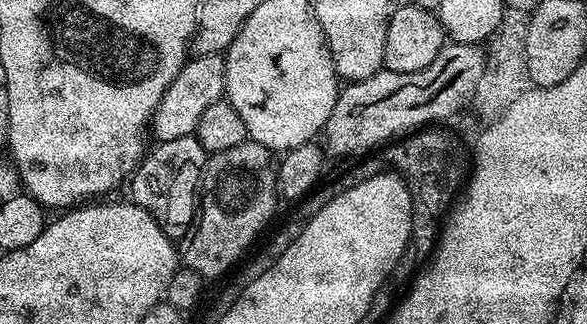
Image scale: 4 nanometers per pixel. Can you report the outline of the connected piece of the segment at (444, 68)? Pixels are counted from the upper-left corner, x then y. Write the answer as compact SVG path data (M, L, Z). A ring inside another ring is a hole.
M453 42L442 46L439 56L435 56L435 60L431 60L431 64L427 64L427 68L423 68L419 72L408 74L383 68L375 76L367 76L367 80L348 83L338 93L335 108L331 108L331 116L325 125L323 131L324 153L326 155L329 153L333 158L350 160L354 151L363 150L366 146L371 146L373 142L389 137L389 133L396 133L396 130L441 124L452 119L458 113L466 96L471 96L471 91L479 84L479 76L483 76L484 67L485 50L480 45Z

